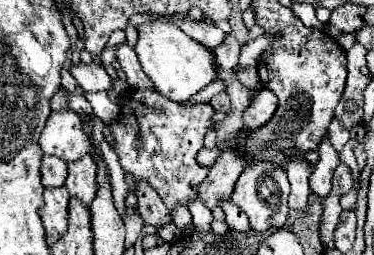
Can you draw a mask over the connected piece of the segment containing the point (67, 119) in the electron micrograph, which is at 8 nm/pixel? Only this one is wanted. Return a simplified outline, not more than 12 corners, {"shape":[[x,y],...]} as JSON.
{"shape":[[74,111],[52,113],[40,135],[46,155],[78,161],[90,139]]}

